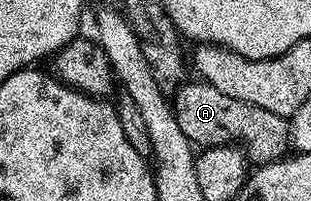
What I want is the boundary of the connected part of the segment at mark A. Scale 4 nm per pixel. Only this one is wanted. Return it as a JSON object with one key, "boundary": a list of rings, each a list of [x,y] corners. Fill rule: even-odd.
{"boundary":[[[189,80],[178,86],[171,98],[175,120],[179,128],[183,128],[183,136],[187,136],[194,147],[236,144],[244,149],[253,164],[277,162],[286,157],[285,146],[290,145],[286,119],[280,118],[275,112],[267,112],[267,108],[255,108],[255,104],[235,100],[235,96],[223,96],[219,88],[207,81],[196,81]]]}

